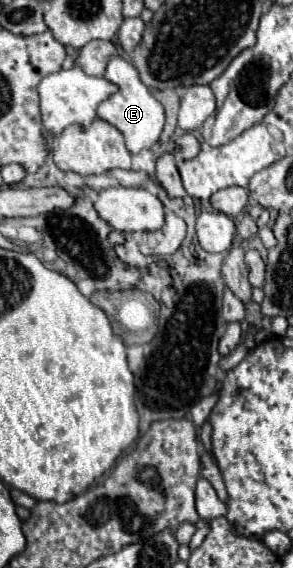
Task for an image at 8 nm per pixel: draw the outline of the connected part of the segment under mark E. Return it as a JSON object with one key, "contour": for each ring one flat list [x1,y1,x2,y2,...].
{"contour":[[113,56,109,60,103,78,107,78,111,84,119,86,119,90,115,94,111,94,105,102,99,104,97,116,101,120,109,122,111,126,115,126,125,136,125,144,127,144,129,152,137,154,145,148,151,148,159,140,163,124,165,124,163,106,151,96,149,88,139,80,139,72,135,70,135,66,131,62,127,62,123,56]]}

